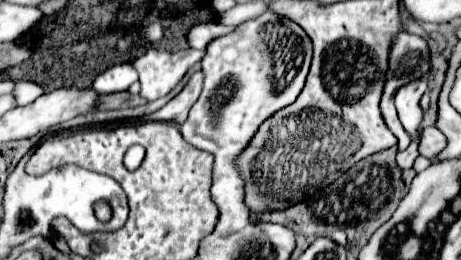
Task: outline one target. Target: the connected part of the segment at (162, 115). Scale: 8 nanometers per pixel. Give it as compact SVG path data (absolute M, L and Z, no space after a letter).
M197 71L197 73L193 73L193 77L185 85L185 89L175 99L171 99L163 109L159 109L143 119L145 121L175 121L175 123L182 124L187 119L193 103L201 95L201 85L203 85L203 73Z

